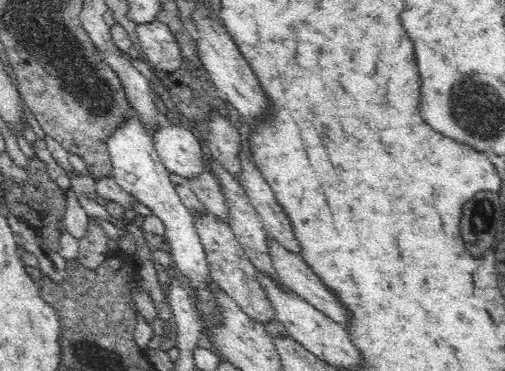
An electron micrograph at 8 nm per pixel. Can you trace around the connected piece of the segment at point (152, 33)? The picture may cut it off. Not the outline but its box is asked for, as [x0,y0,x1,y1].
[136,21,182,76]

